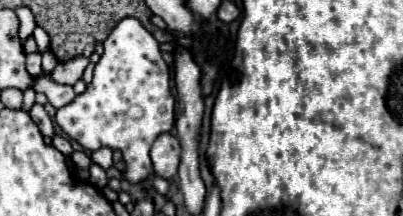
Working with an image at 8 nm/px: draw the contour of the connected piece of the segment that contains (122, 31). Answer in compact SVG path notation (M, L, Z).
M134 17L122 19L102 45L104 45L104 53L96 63L92 81L86 85L84 93L74 97L74 101L70 101L66 107L56 109L56 123L70 139L74 139L78 145L82 145L88 151L96 151L100 147L110 147L112 151L120 151L124 159L124 171L122 171L124 179L128 183L138 185L146 181L146 177L152 173L150 147L154 139L160 133L166 133L174 127L176 101L170 91L170 67L162 59L158 41Z

